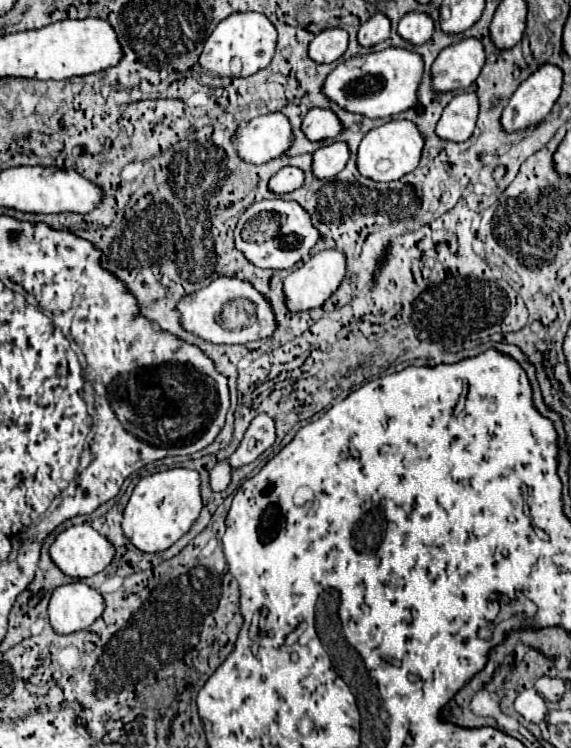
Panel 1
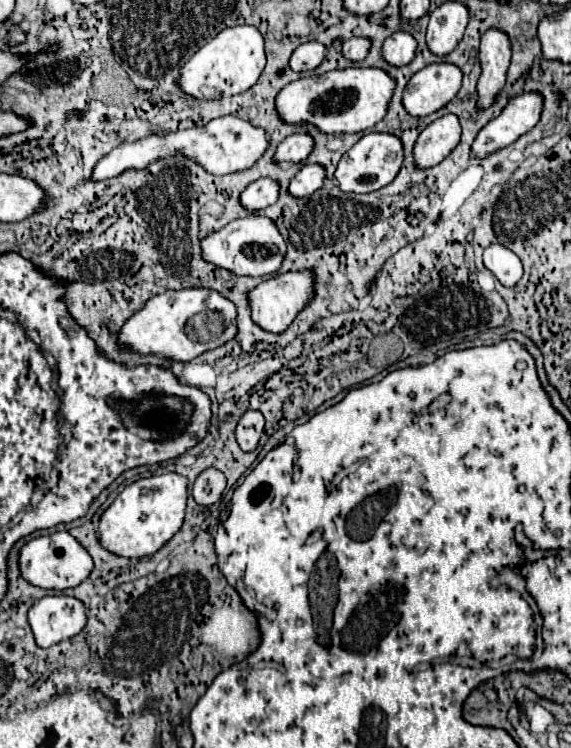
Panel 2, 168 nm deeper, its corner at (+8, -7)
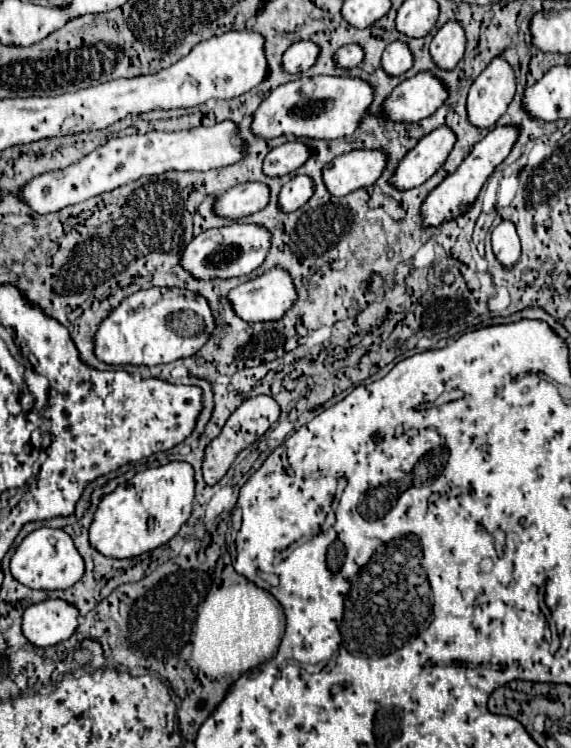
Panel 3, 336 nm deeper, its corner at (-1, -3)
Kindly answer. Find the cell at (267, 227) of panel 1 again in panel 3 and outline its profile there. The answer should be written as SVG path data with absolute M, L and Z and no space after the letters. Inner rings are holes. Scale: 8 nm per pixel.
M233 223L219 229L209 229L197 235L183 253L183 267L191 271L197 279L215 279L215 277L241 277L249 275L263 265L271 249L271 231L257 223Z

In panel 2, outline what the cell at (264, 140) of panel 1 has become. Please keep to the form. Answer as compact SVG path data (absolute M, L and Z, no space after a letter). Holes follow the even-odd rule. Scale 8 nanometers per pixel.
M226 115L226 117L212 119L204 127L166 133L166 135L150 135L140 141L122 143L118 147L114 147L110 153L106 153L94 165L90 179L102 181L102 179L118 177L130 169L142 171L150 163L166 159L166 157L174 157L174 155L186 155L186 159L194 159L200 167L206 167L206 171L210 171L212 175L228 175L228 173L236 173L236 171L244 171L244 169L252 167L266 149L268 149L268 137L266 137L264 129L254 127L244 119Z

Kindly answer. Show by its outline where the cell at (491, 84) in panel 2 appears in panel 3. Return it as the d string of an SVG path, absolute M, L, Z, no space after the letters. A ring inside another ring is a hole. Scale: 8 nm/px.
M495 57L469 89L467 97L469 121L475 127L487 129L493 127L495 121L507 111L513 97L515 97L513 67L503 57Z

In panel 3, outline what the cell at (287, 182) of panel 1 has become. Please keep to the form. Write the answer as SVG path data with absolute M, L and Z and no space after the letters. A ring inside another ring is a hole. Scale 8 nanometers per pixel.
M241 183L217 199L215 213L221 217L241 219L261 211L269 203L269 195L269 185L265 183Z

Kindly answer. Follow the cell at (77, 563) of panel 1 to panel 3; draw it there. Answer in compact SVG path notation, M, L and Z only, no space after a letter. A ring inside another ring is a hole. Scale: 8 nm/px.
M41 527L29 533L17 547L15 555L11 557L11 573L19 583L31 589L67 589L83 577L85 561L79 555L73 539L63 529Z

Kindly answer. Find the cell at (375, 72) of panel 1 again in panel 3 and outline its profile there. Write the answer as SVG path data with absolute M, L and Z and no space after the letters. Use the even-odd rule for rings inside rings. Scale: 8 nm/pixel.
M299 77L279 85L257 109L251 131L263 137L295 135L311 139L339 139L349 137L361 125L363 115L373 103L375 87L361 77Z

